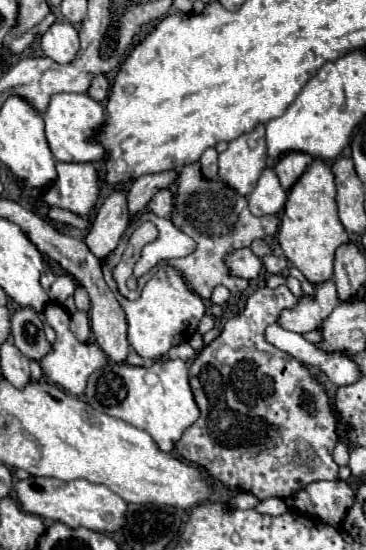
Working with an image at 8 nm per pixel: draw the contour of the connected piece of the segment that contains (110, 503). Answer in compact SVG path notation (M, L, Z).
M28 478L16 484L16 492L18 492L18 502L26 512L42 516L46 520L58 520L70 528L82 526L100 534L112 534L120 530L126 522L128 504L110 488L90 484L86 480L62 482L56 478Z

